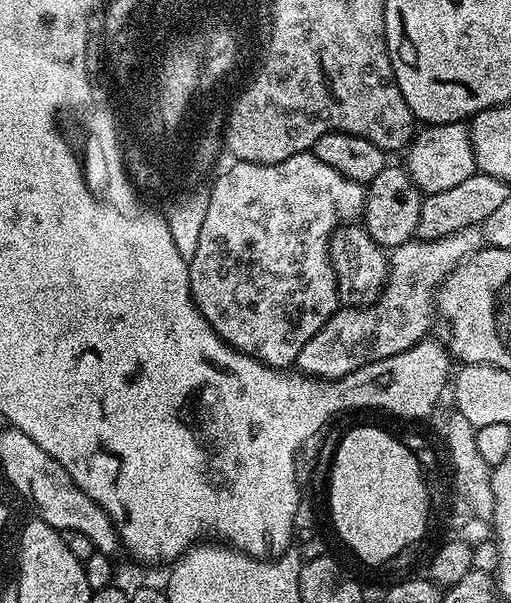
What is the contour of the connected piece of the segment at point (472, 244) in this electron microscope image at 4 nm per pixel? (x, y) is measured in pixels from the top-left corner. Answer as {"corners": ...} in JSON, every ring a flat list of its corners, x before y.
{"corners":[[467,227,456,233,450,233,446,237,437,239,422,239,413,237,391,252,388,265,388,280,385,281,380,293,380,298,371,305,363,307,345,306,338,309,302,345,302,353,298,353,295,366,303,374,314,379,331,379,333,381,354,373,359,367,365,367,373,359,385,359,391,355,397,355,403,351,409,351,415,343,429,334,428,329,434,319,434,308,436,305,436,292,444,278,456,268,457,264,464,262,469,255,481,250,485,246,484,233,480,227]]}

